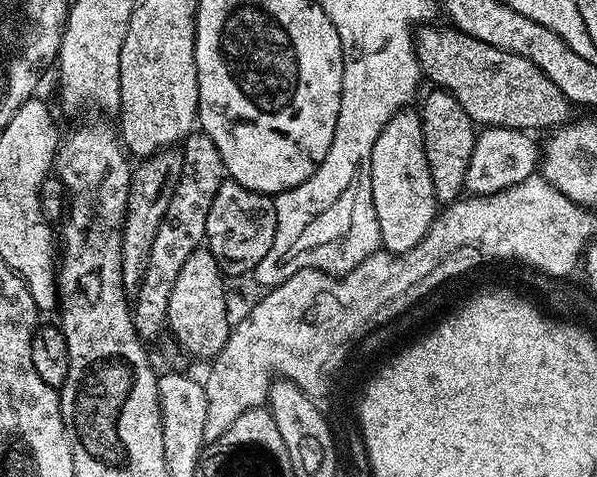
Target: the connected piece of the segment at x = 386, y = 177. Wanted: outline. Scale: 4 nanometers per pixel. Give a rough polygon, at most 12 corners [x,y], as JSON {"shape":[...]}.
{"shape":[[420,115],[370,155],[381,246],[408,253],[438,216]]}

